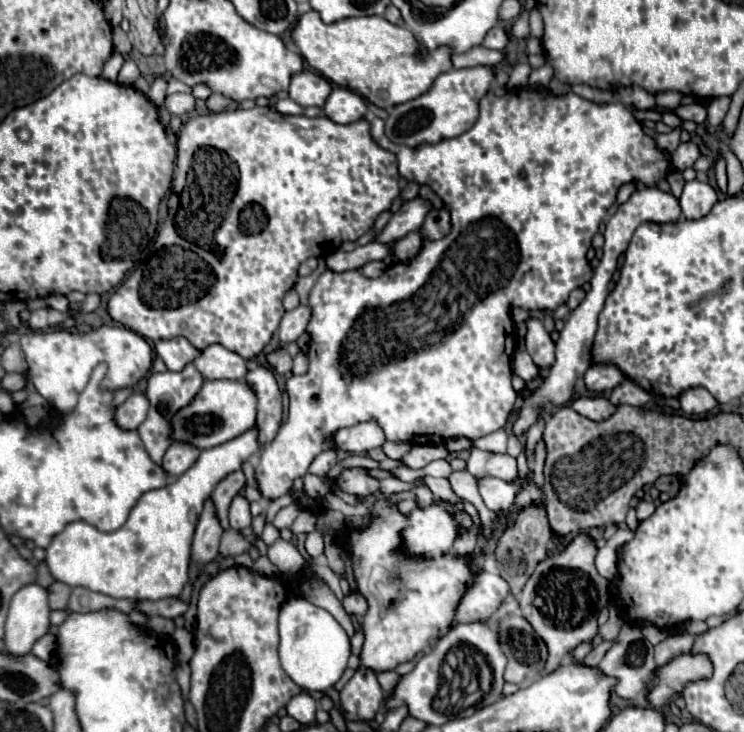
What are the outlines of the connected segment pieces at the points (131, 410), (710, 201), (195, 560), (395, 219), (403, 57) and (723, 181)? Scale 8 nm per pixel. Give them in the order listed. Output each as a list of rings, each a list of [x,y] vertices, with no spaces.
[[[130,394],[122,406],[114,410],[114,422],[122,430],[138,430],[138,426],[146,420],[148,400],[144,394]]]
[[[698,180],[684,184],[682,196],[680,196],[680,208],[688,220],[704,218],[712,210],[714,202],[718,202],[718,194],[710,184],[704,184]]]
[[[208,500],[204,504],[202,516],[200,516],[196,532],[194,532],[190,562],[204,568],[208,562],[216,560],[220,536],[222,536],[222,526],[220,526],[220,520],[218,520],[218,516],[214,512],[212,500]]]
[[[416,196],[414,200],[406,202],[392,218],[390,222],[386,224],[386,228],[382,230],[382,234],[376,238],[378,242],[382,244],[388,244],[388,242],[394,242],[394,240],[400,240],[404,238],[408,232],[414,232],[414,230],[420,230],[426,214],[432,210],[432,204],[420,196]]]
[[[310,10],[298,18],[298,24],[292,32],[292,38],[294,38],[300,54],[306,58],[306,62],[316,72],[320,72],[324,78],[328,78],[330,82],[334,82],[338,86],[344,86],[344,88],[358,92],[360,96],[364,96],[366,100],[370,100],[372,104],[376,104],[380,108],[390,108],[390,106],[418,98],[420,94],[424,94],[432,86],[436,76],[440,76],[442,72],[448,72],[452,68],[450,46],[440,46],[438,50],[422,50],[418,40],[414,38],[414,34],[408,28],[386,22],[384,16],[344,18],[334,24],[324,24],[320,14]]]
[[[719,153],[715,164],[715,177],[719,191],[727,193],[727,173],[726,163],[722,153]]]

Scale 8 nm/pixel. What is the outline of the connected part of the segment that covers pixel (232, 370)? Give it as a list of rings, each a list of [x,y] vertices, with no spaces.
[[[210,344],[206,350],[200,350],[200,356],[192,364],[206,380],[242,380],[248,372],[244,358],[220,344]]]

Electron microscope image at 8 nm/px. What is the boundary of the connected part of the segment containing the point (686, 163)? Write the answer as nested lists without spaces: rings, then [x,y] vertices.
[[[686,142],[686,144],[680,144],[676,148],[674,154],[670,154],[670,166],[676,170],[676,172],[684,172],[686,168],[690,168],[696,158],[700,156],[700,150],[694,142]]]

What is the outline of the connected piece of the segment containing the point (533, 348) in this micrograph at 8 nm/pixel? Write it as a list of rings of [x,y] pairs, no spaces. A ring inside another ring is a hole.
[[[538,318],[526,320],[526,350],[540,370],[554,362],[554,342]]]

